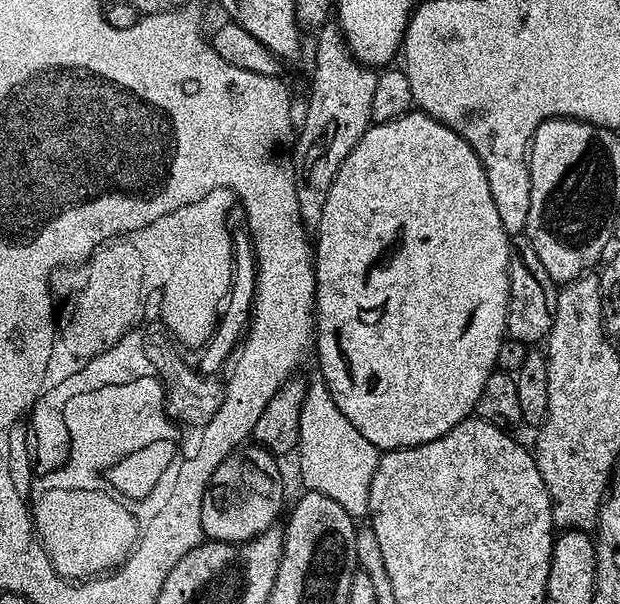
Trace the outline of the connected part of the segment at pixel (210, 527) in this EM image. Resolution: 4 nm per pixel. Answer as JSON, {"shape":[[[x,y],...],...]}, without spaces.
{"shape":[[[245,444],[226,456],[218,468],[214,468],[214,476],[210,476],[210,484],[202,496],[202,532],[205,539],[213,542],[248,542],[266,530],[277,525],[276,517],[285,509],[284,478],[280,475],[277,455],[267,446]]]}

